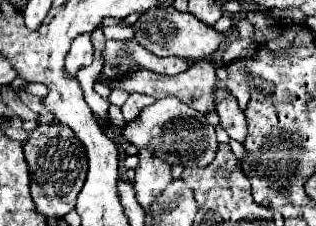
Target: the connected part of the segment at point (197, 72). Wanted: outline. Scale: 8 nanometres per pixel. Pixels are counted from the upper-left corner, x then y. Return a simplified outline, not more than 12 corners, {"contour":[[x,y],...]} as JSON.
{"contour":[[198,60],[178,76],[140,70],[110,88],[176,96],[194,110],[216,110],[216,66]]}

